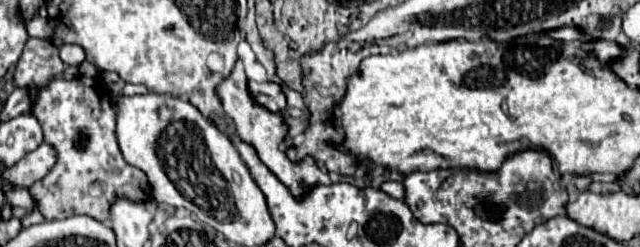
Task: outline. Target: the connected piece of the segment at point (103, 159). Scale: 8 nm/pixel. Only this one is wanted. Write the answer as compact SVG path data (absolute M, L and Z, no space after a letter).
M85 76L71 82L55 78L35 100L33 114L43 128L45 142L49 142L59 154L57 166L29 188L47 220L87 214L107 224L109 208L117 198L131 202L145 202L151 198L147 176L139 168L125 164L121 156L115 136L117 112L103 82L93 82L93 78Z

